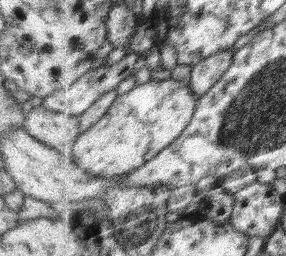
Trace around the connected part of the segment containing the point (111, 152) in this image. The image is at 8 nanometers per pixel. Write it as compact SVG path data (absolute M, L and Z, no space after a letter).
M150 80L148 83L138 85L133 90L122 94L113 103L111 110L91 130L82 133L73 147L73 151L70 146L65 146L60 154L64 154L66 159L70 159L73 154L79 166L98 177L111 178L132 173L157 157L186 132L195 118L195 113L198 112L199 99L191 84L185 84L183 80Z

